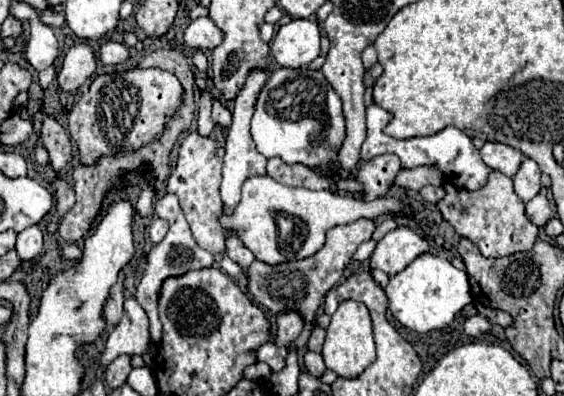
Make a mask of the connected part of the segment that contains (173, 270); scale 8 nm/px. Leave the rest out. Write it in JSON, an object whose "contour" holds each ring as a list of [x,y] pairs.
{"contour":[[[164,194],[162,198],[158,198],[156,204],[154,204],[154,212],[156,212],[160,218],[168,220],[170,230],[168,230],[166,238],[164,238],[160,244],[152,246],[152,250],[146,254],[144,272],[142,272],[140,284],[136,286],[134,298],[138,300],[138,304],[144,308],[144,312],[146,312],[148,318],[150,318],[150,340],[152,340],[152,342],[158,342],[160,336],[162,336],[162,324],[160,324],[160,320],[158,320],[158,300],[160,300],[160,288],[162,288],[164,280],[174,278],[174,276],[182,276],[182,274],[186,274],[186,272],[190,272],[190,270],[210,268],[210,266],[214,266],[214,256],[212,256],[210,252],[202,250],[202,248],[194,242],[194,238],[192,238],[192,234],[190,234],[190,228],[188,228],[188,222],[186,222],[186,218],[184,218],[184,212],[182,212],[182,208],[180,208],[180,204],[178,204],[178,198],[176,198],[174,194]]]}

